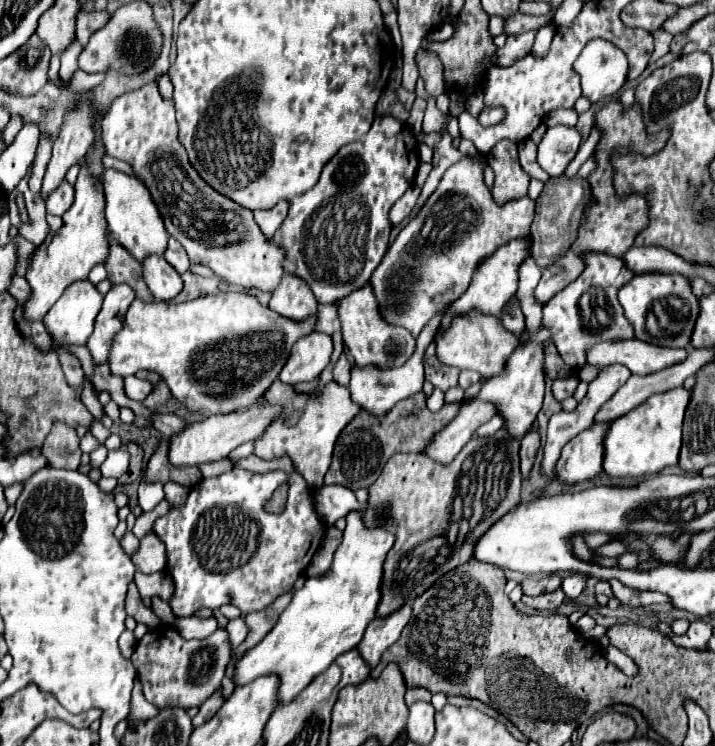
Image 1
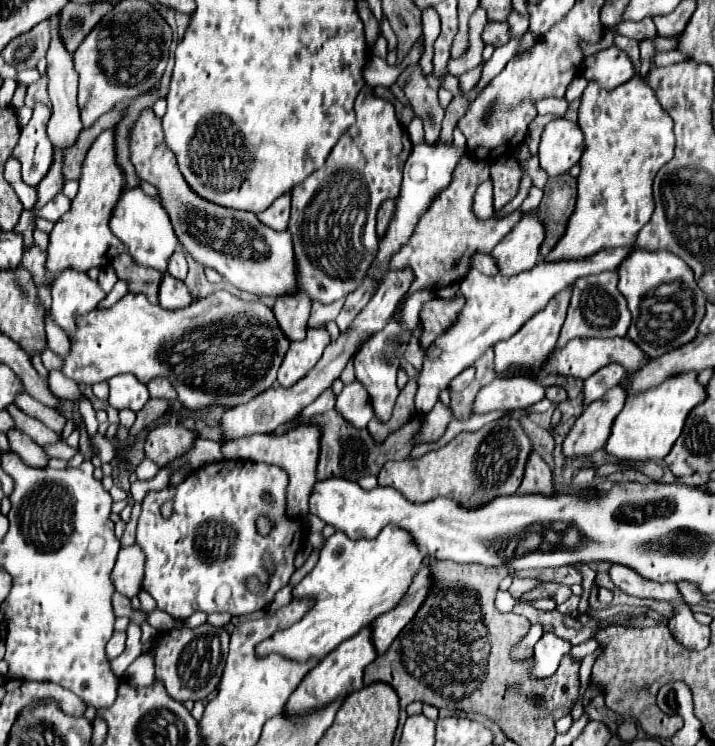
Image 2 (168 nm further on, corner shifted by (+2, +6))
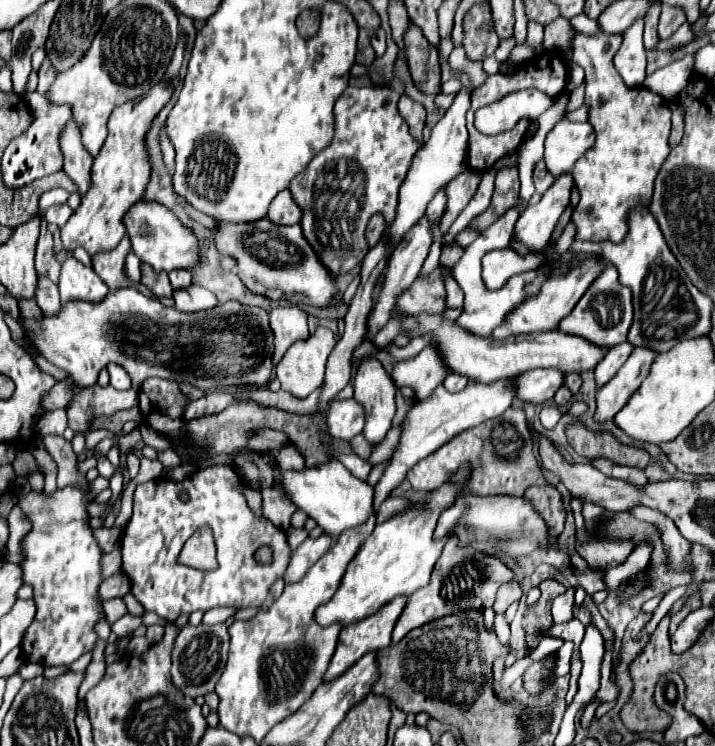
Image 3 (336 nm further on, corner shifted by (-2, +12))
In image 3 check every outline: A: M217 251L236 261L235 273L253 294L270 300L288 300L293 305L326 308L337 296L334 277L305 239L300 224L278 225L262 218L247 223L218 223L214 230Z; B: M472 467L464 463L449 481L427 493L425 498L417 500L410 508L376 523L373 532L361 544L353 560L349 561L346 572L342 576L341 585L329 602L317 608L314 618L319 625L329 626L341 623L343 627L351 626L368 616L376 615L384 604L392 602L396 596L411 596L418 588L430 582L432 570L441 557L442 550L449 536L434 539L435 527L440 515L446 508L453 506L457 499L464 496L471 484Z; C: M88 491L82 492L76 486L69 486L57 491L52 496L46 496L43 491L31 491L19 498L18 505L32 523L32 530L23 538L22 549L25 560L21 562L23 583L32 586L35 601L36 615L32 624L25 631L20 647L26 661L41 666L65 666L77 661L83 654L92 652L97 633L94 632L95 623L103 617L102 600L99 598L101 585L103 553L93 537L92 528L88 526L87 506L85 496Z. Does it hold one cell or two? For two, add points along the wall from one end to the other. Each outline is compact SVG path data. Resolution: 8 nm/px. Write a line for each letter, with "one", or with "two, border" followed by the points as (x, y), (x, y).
A: one
B: one
C: one

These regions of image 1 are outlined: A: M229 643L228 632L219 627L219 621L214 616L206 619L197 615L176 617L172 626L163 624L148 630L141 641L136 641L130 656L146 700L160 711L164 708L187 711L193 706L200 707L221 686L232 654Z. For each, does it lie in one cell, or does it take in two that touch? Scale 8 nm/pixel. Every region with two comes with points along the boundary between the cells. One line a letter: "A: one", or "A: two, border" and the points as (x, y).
A: two, border (170, 626), (184, 639), (206, 637), (218, 628)

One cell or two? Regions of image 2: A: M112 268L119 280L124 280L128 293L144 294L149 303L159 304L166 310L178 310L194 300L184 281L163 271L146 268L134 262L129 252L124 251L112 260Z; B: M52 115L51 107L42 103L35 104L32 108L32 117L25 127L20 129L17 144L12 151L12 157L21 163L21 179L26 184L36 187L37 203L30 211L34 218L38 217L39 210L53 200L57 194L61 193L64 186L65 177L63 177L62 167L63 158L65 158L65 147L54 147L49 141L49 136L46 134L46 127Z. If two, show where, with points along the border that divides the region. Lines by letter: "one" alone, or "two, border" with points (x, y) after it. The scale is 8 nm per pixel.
A: two, border (162, 273), (157, 290), (158, 302)
B: two, border (54, 147), (52, 162), (37, 186)

